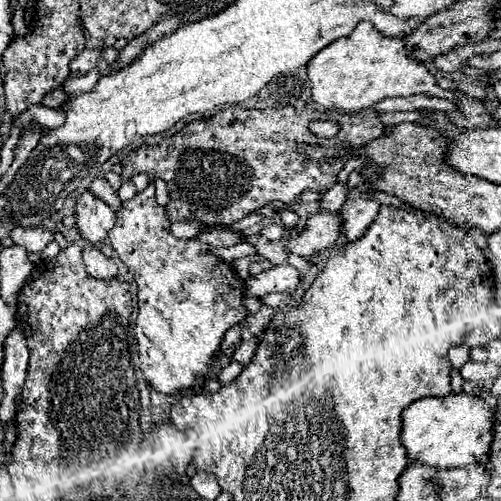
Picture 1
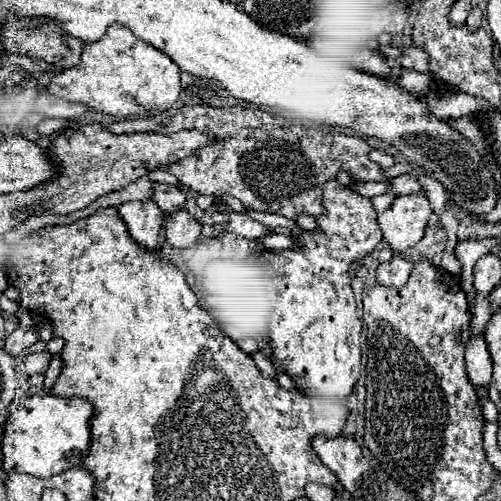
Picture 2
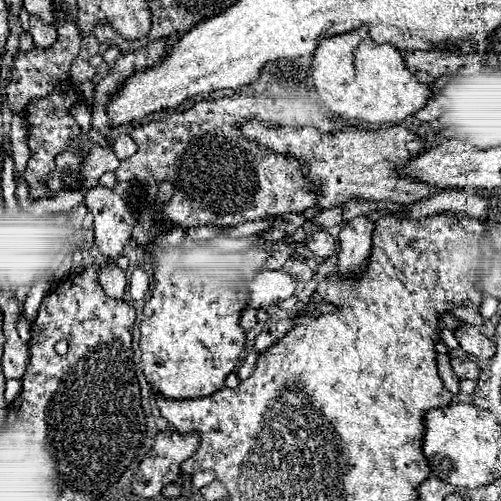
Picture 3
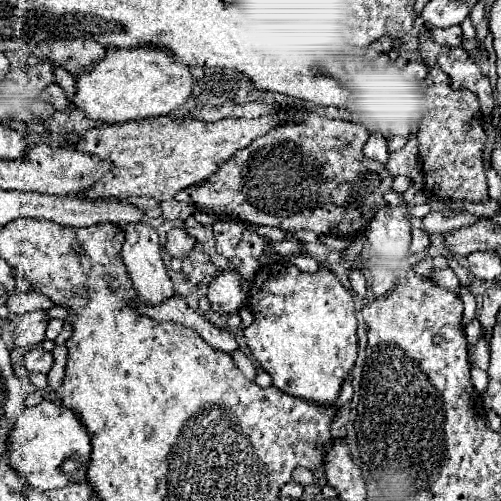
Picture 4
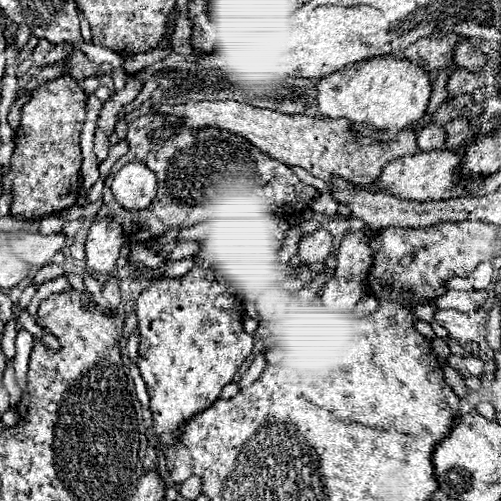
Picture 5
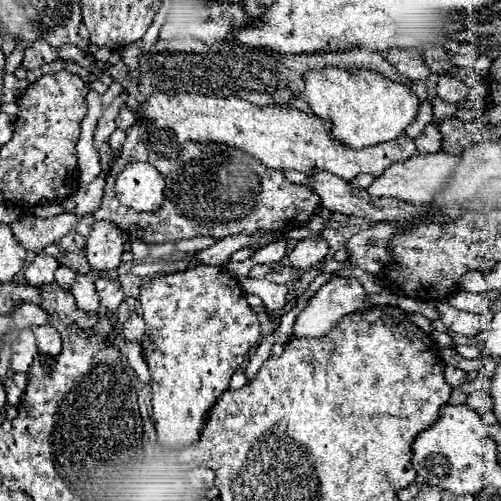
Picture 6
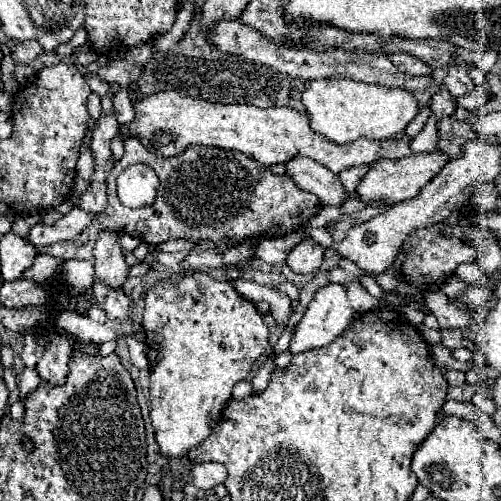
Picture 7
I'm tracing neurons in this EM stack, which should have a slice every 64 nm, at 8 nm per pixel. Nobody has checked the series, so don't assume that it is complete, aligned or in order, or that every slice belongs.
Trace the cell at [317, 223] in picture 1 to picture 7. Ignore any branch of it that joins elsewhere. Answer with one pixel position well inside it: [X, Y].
[307, 257]

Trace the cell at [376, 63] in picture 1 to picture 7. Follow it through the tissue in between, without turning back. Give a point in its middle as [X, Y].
[344, 110]

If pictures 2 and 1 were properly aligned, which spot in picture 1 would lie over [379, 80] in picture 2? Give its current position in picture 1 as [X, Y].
[113, 84]

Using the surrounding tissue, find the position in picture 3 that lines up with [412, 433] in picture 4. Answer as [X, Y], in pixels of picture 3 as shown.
[80, 435]

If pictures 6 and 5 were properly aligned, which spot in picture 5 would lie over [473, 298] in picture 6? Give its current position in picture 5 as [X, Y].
[457, 295]

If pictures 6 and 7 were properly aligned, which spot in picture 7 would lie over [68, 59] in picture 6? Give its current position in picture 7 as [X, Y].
[67, 51]

